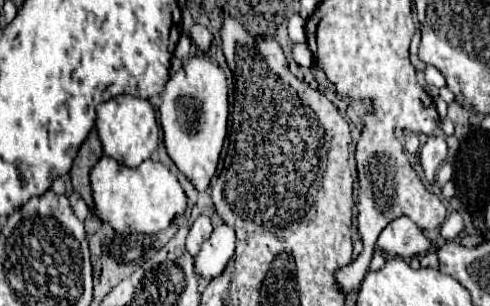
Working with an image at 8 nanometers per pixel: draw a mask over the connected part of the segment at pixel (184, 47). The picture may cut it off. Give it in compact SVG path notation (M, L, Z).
M180 36L180 40L178 40L178 44L176 44L176 50L174 50L174 56L176 58L180 58L180 60L184 60L188 54L190 54L190 48L192 48L192 40L188 38L188 36Z

